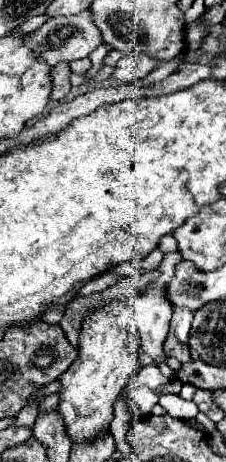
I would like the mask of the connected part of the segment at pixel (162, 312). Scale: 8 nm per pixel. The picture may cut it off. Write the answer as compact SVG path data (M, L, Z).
M178 253L164 255L164 261L160 265L160 277L146 289L144 299L138 299L134 309L136 327L142 337L142 351L152 359L158 359L160 363L166 363L168 359L162 345L166 341L172 315L170 301L166 299L166 283L170 281L170 275L174 275L174 267L180 261L182 257Z

